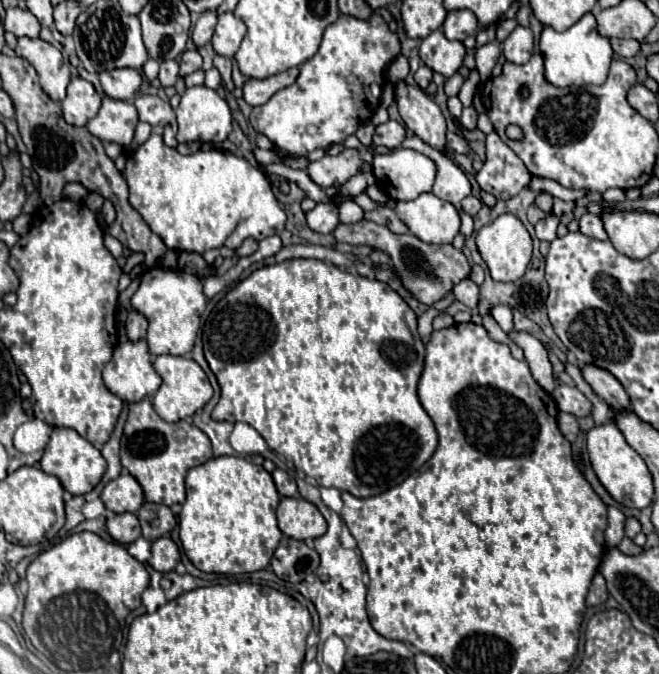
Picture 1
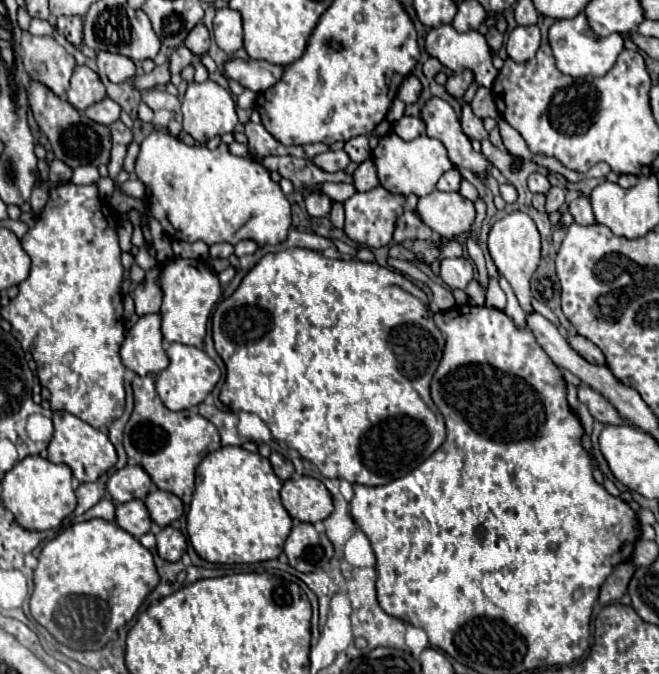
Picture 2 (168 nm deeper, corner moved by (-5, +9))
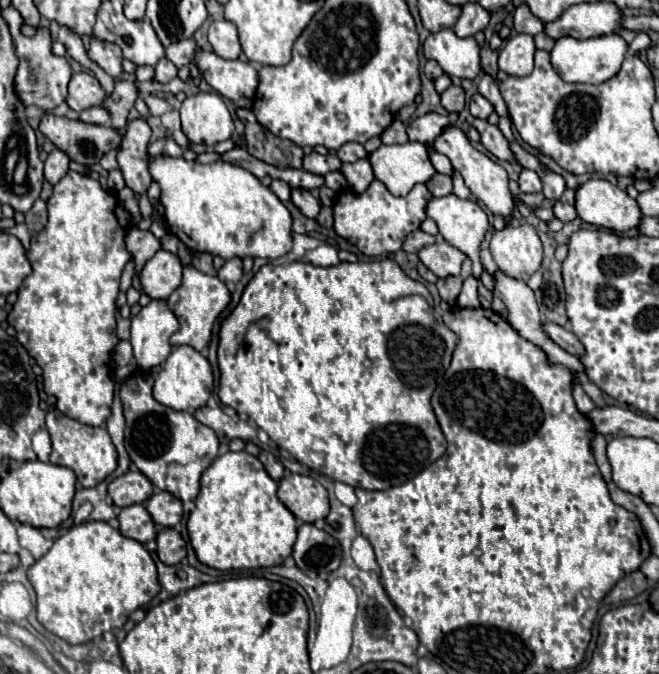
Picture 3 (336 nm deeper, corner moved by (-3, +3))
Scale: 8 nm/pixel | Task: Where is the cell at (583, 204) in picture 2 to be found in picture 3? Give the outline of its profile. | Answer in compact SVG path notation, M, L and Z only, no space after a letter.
M554 202L554 208L552 208L554 216L562 222L570 222L576 218L576 208L572 204L564 204L564 202Z

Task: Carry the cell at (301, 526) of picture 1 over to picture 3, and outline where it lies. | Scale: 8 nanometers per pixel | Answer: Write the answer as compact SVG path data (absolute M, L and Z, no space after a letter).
M286 474L278 482L278 498L302 522L324 520L330 508L326 488L302 474Z

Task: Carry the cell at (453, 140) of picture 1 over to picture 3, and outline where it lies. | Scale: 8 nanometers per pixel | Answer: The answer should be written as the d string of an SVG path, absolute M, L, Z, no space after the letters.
M474 120L474 128L480 132L482 136L482 144L488 152L492 152L498 160L508 160L508 162L516 162L514 160L514 152L510 150L508 140L504 138L504 134L498 130L498 126L490 124L488 120Z

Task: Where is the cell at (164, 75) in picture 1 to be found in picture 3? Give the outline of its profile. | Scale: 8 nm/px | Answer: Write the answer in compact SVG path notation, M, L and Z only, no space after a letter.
M120 80L116 82L116 88L106 100L102 102L104 110L110 114L110 122L116 130L124 130L128 122L128 112L134 106L138 98L138 90L132 80Z

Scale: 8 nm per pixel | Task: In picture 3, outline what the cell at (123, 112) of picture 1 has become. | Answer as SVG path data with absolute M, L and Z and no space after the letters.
M94 106L94 108L82 110L82 112L78 114L78 118L80 118L82 122L90 122L90 124L102 124L102 126L106 126L106 124L110 122L108 112L106 112L102 106Z

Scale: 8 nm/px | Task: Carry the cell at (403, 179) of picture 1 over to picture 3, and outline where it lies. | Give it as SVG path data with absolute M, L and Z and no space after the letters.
M420 142L386 146L382 144L368 156L374 176L386 184L394 196L404 196L414 184L424 184L436 174L428 150Z

